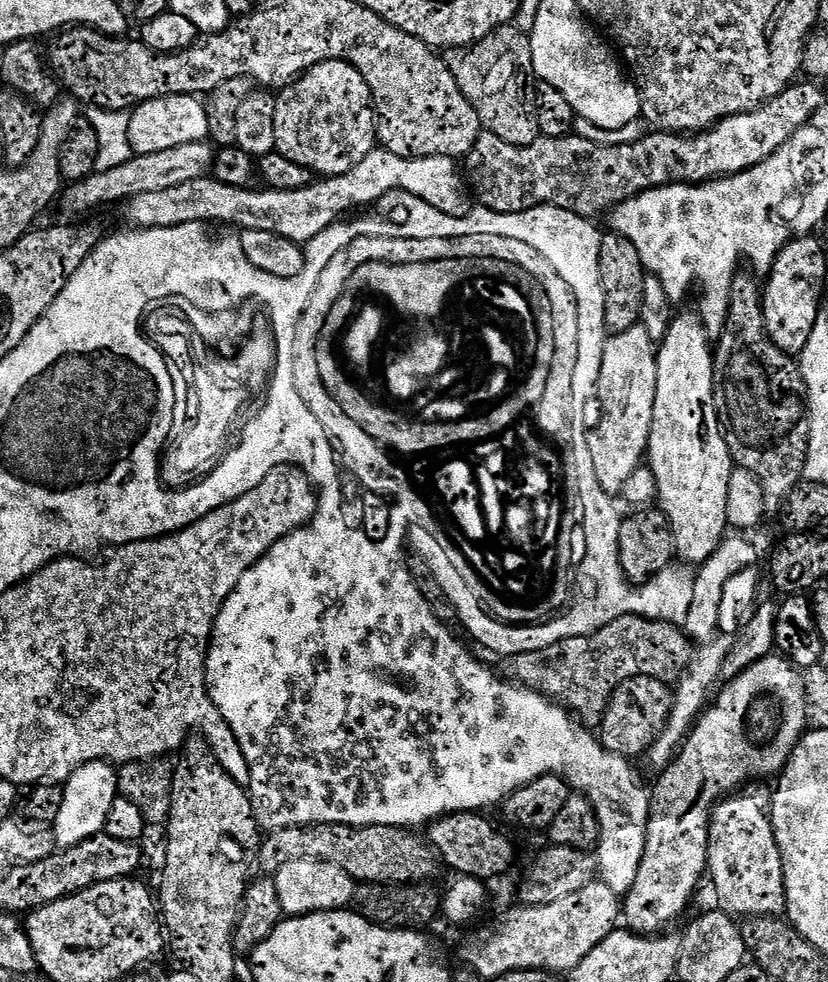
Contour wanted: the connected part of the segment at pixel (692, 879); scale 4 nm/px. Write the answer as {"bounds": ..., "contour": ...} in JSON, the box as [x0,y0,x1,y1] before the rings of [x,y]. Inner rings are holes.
{"bounds":[622,796,712,936],"contour":[[[702,796],[702,812],[649,811],[642,866],[638,866],[638,878],[634,878],[634,886],[622,900],[622,920],[631,931],[641,936],[667,933],[671,929],[668,927],[687,910],[700,879],[705,879],[708,871],[708,828],[712,825],[712,809],[710,805],[704,804]]]}

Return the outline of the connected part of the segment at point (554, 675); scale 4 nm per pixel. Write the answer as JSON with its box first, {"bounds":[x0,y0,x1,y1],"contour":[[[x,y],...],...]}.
{"bounds":[499,620,628,726],"contour":[[[617,620],[602,626],[589,636],[566,638],[545,649],[514,654],[499,662],[503,679],[542,694],[560,707],[567,708],[573,717],[579,718],[588,726],[599,725],[604,719],[604,711],[608,709],[614,690],[628,680],[624,674],[624,652]]]}

